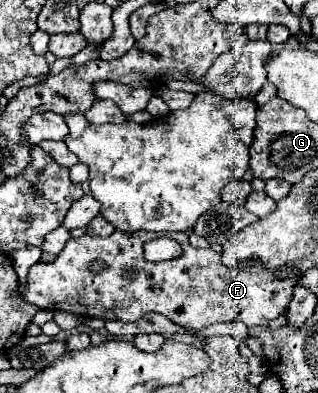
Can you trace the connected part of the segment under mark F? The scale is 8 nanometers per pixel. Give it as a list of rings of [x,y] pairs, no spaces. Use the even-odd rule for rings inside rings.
[[[115,230],[107,238],[89,236],[89,234],[85,234],[81,238],[69,238],[65,248],[59,252],[59,256],[53,262],[33,264],[29,270],[29,278],[27,278],[27,290],[23,290],[21,286],[17,290],[27,302],[31,302],[39,308],[45,308],[45,310],[65,310],[65,312],[85,316],[85,318],[123,320],[123,322],[135,322],[145,312],[159,312],[179,326],[191,326],[197,330],[201,330],[209,324],[231,322],[231,320],[241,320],[245,326],[267,326],[273,318],[281,316],[287,310],[287,306],[293,298],[293,288],[297,286],[297,278],[301,276],[301,272],[297,268],[289,266],[287,278],[279,278],[281,270],[267,268],[261,262],[251,262],[241,268],[227,268],[223,264],[219,252],[215,252],[211,248],[193,248],[189,244],[189,236],[185,232],[167,232],[165,236],[179,242],[179,246],[183,248],[183,254],[179,258],[155,262],[155,264],[147,262],[143,258],[143,244],[149,240],[155,240],[157,232],[139,230],[133,236],[127,236],[125,232]],[[93,260],[105,262],[107,268],[101,274],[93,274],[89,270],[89,264]]]

